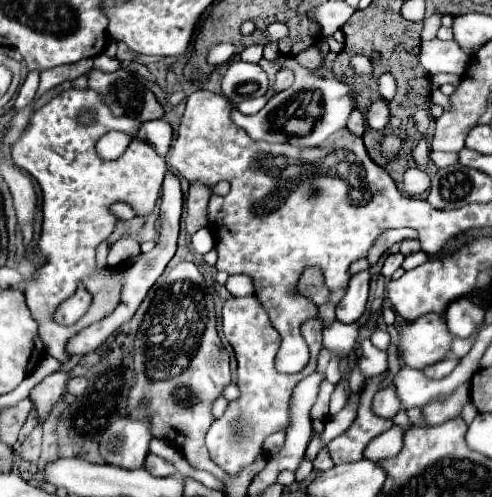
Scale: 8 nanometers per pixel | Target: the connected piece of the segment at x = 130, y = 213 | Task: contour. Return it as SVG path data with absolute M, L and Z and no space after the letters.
M114 203L111 207L111 212L115 213L119 219L123 219L123 221L127 221L127 219L131 219L131 217L135 217L137 213L133 211L133 207L131 205L127 205L127 203Z

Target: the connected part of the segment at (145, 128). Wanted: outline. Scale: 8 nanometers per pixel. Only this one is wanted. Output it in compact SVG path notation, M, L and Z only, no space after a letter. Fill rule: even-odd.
M155 119L155 121L147 121L145 125L141 125L141 137L145 137L149 145L153 145L157 155L165 157L171 147L173 129L165 119Z

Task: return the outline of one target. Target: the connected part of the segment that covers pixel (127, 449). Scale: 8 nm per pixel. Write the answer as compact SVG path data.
M121 417L101 437L99 451L109 465L139 469L149 453L151 437L151 421L147 417L133 419Z

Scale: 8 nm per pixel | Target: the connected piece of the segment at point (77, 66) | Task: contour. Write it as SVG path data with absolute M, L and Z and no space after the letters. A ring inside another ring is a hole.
M83 59L83 61L77 61L77 63L71 63L71 65L61 65L61 67L55 67L55 69L49 69L49 71L43 71L41 73L41 85L39 85L39 95L63 81L73 81L77 79L79 75L91 71L93 67L93 59Z

